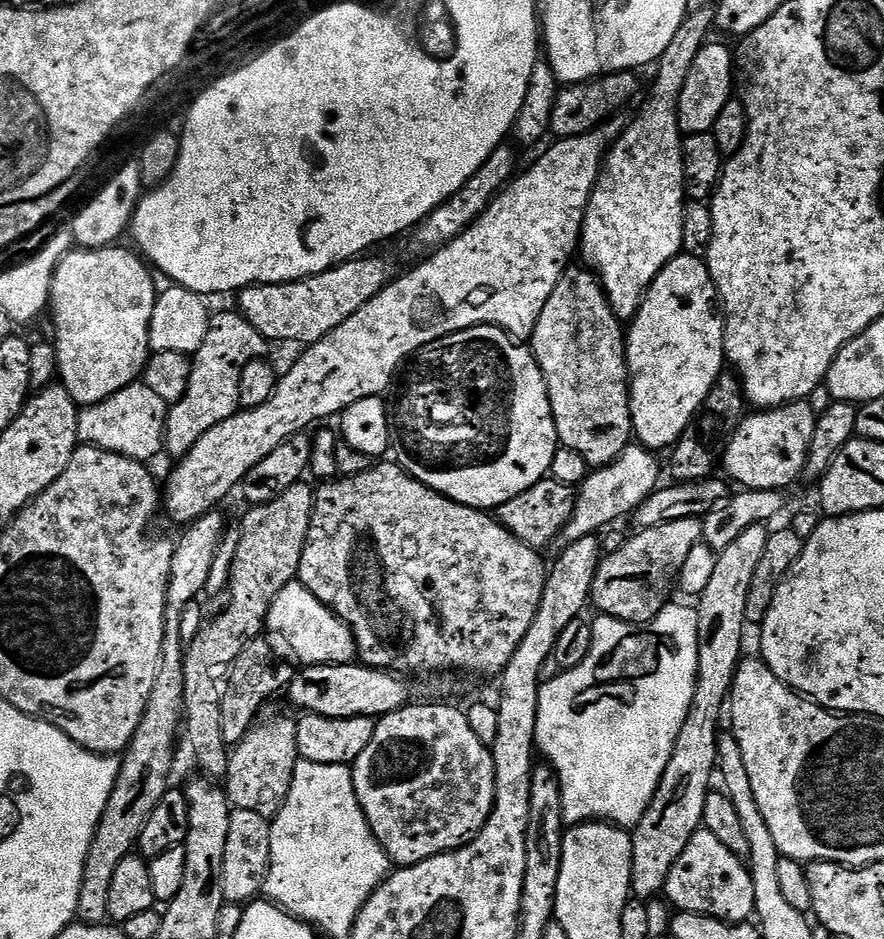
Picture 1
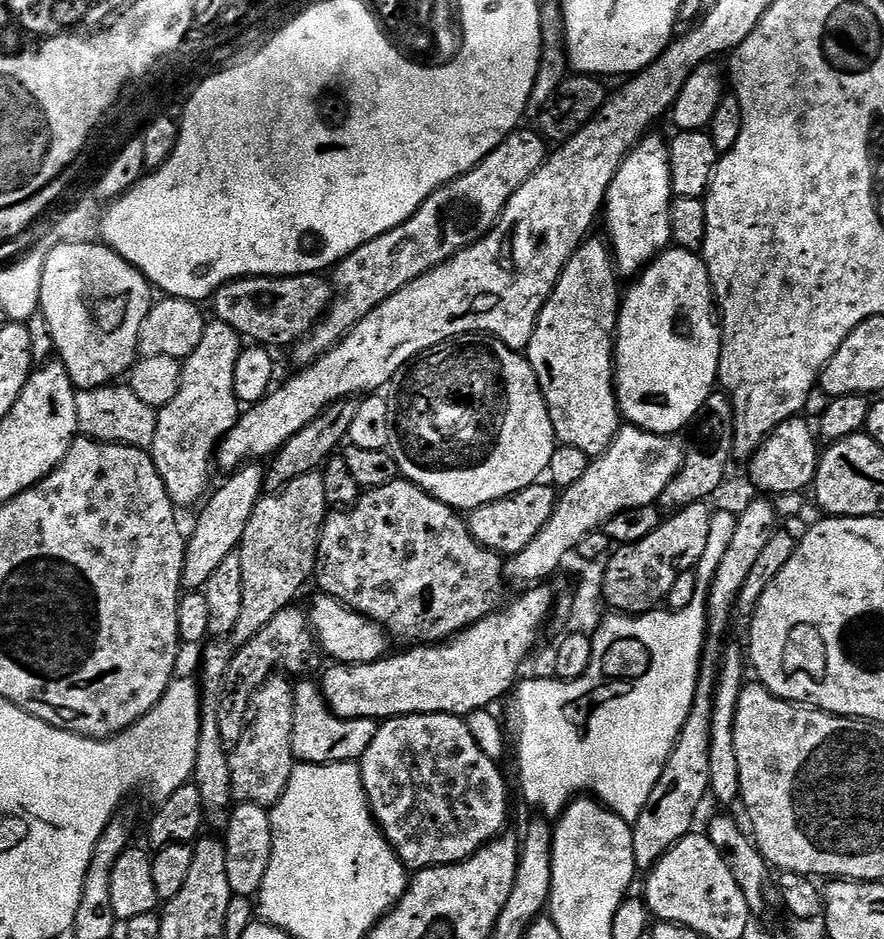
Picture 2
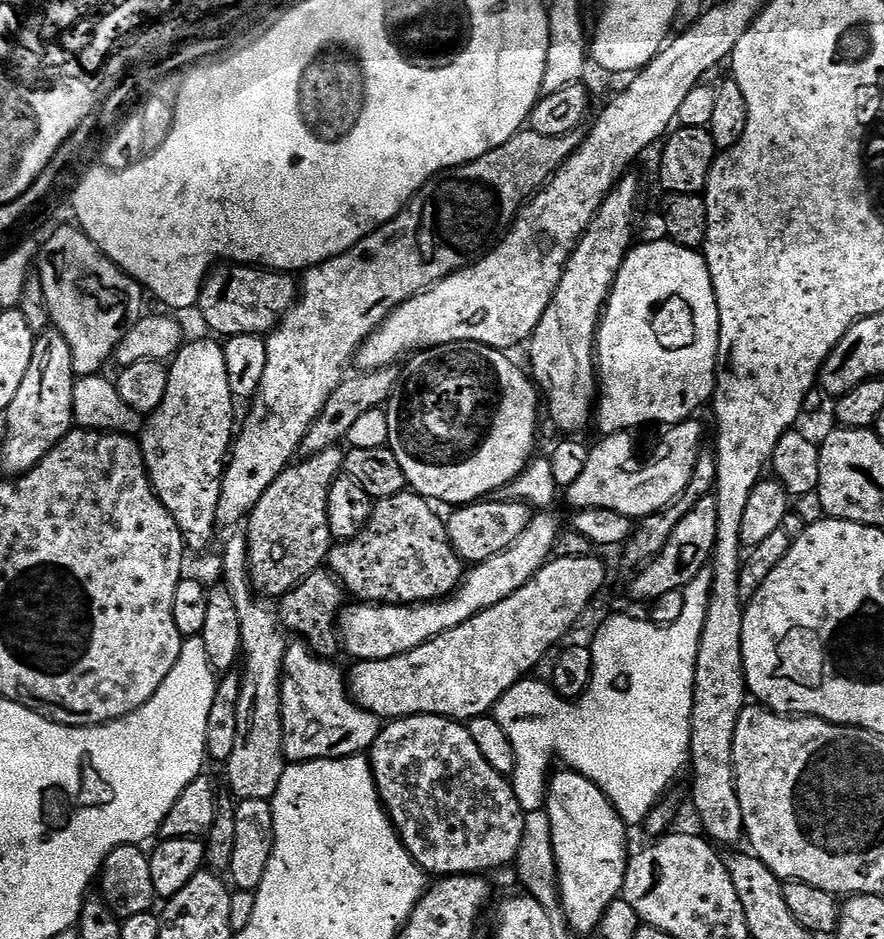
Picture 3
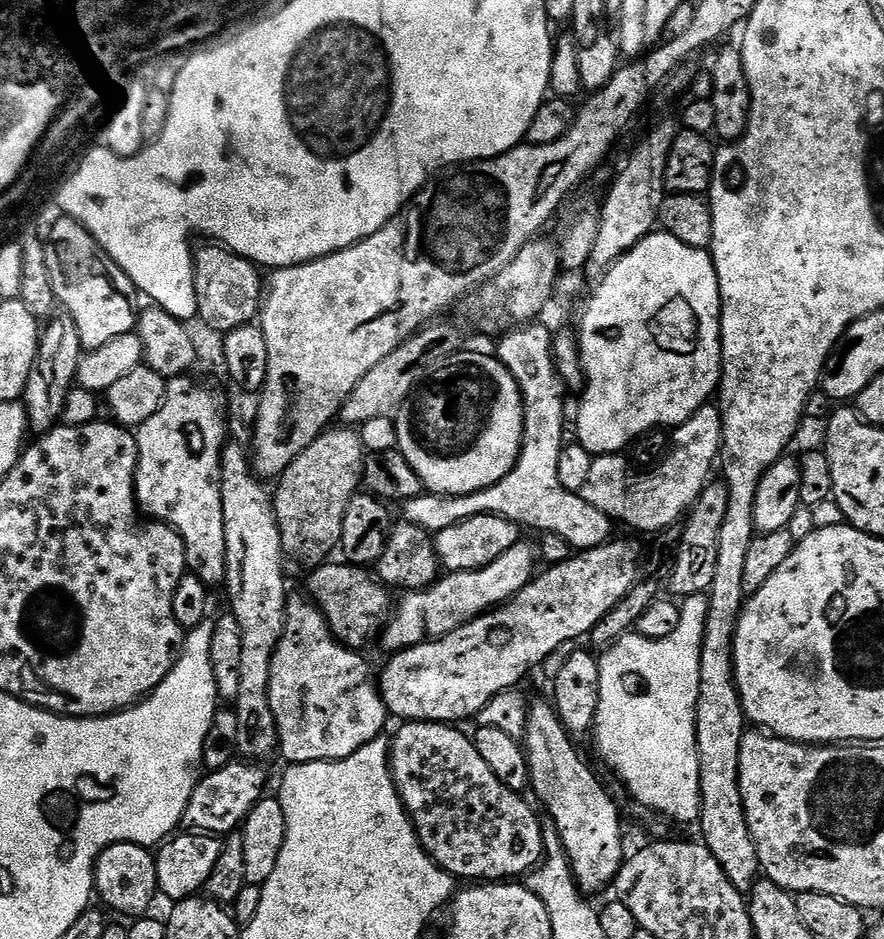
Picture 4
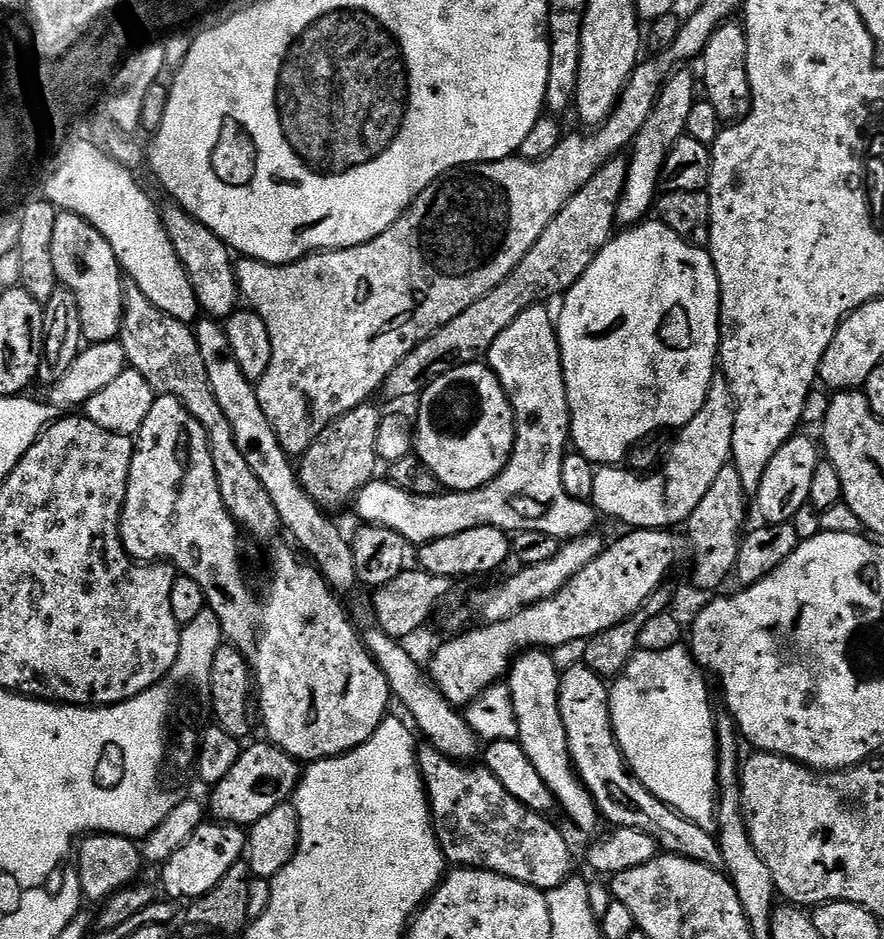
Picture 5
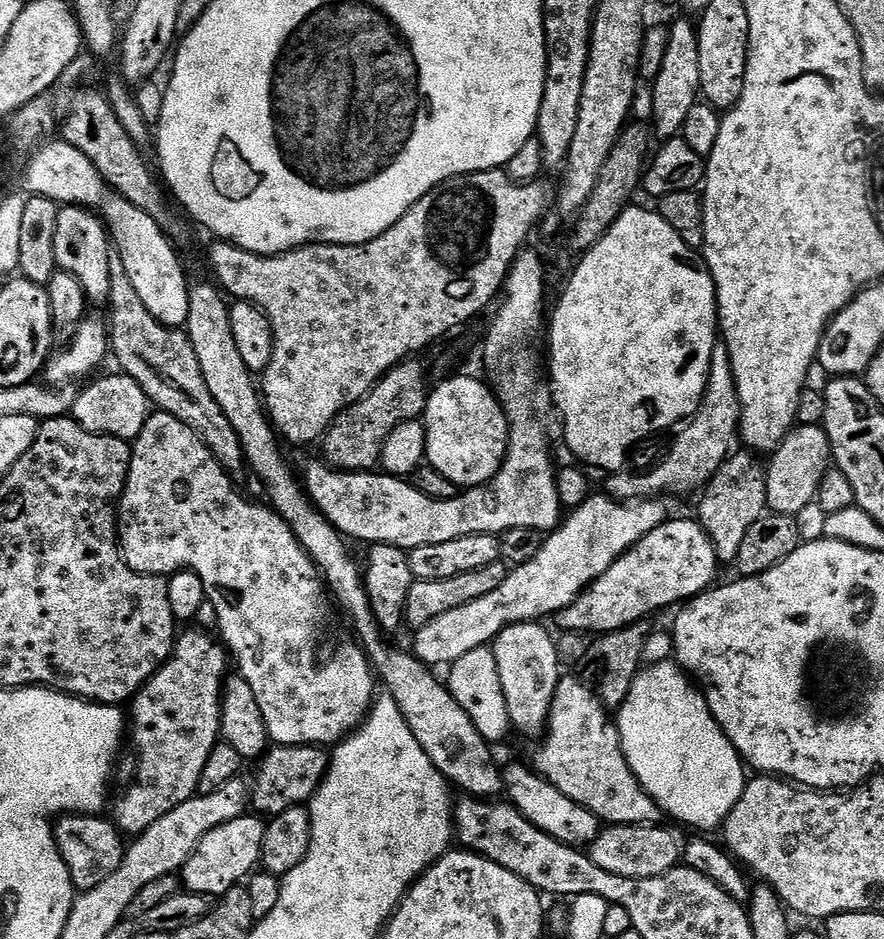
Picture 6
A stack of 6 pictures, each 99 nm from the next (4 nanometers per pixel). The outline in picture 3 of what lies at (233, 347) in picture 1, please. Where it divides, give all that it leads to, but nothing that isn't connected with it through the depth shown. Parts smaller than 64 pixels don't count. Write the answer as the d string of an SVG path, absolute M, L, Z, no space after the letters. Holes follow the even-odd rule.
M208 338L212 340L196 340L185 343L180 351L172 357L167 365L168 381L166 382L166 398L162 398L162 402L156 407L155 412L147 417L146 427L143 429L142 435L139 437L138 443L141 452L144 454L144 465L148 468L148 476L152 479L152 488L156 491L156 496L162 502L162 506L166 506L166 510L170 510L170 514L174 518L174 522L178 522L180 532L184 535L185 545L189 549L192 548L196 552L204 552L212 544L212 539L218 533L218 525L216 515L218 514L218 498L222 490L222 482L224 481L224 469L226 461L230 455L230 449L234 443L234 428L232 432L232 404L234 405L234 397L230 390L230 378L226 378L226 354L224 353L224 345L219 339Z

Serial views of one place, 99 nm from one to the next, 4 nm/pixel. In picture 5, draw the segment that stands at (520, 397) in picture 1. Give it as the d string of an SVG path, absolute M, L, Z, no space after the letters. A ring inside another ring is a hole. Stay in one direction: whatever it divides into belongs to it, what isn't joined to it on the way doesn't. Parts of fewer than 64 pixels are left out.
M487 363L459 364L431 380L418 397L420 409L414 412L414 452L445 489L469 492L486 486L508 464L516 441L516 415Z

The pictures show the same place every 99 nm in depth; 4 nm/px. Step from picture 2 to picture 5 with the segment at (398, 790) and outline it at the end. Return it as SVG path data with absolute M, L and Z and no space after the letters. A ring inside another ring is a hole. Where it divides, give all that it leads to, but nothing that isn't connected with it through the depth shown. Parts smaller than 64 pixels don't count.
M424 746L419 749L418 759L420 762L420 776L424 780L424 790L428 793L428 808L432 812L432 825L436 831L436 837L440 843L440 848L444 852L444 859L449 865L456 868L481 868L484 872L497 872L500 876L505 876L511 880L522 882L526 886L534 886L541 890L557 888L560 883L569 879L572 868L572 856L568 853L568 844L564 841L564 836L548 821L547 815L530 810L526 806L522 806L522 802L518 802L518 798L514 798L514 794L510 794L510 790L506 790L506 786L502 786L502 782L498 782L498 778L494 778L494 774L490 774L490 770L483 766L469 766L464 762L457 762L444 756L434 747Z

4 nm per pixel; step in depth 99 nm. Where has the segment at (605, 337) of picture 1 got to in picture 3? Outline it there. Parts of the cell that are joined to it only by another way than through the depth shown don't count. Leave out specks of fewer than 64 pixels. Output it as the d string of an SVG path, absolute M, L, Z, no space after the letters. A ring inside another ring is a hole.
M626 174L623 178L617 182L616 187L613 188L612 193L605 198L602 202L602 206L598 206L598 210L594 214L594 218L590 222L590 226L582 234L582 238L577 242L576 249L570 254L570 258L566 262L564 267L564 273L562 278L558 282L558 290L554 290L554 298L550 302L550 306L546 306L546 314L542 314L542 322L538 322L538 326L534 330L532 339L527 341L526 349L528 348L528 360L532 363L530 367L530 376L534 381L539 395L541 397L548 396L548 404L546 400L546 416L553 420L558 427L564 431L564 434L584 434L584 432L594 420L594 409L598 404L598 365L596 363L596 332L600 329L600 318L604 315L604 307L608 304L608 295L612 293L612 287L616 281L616 275L620 272L620 267L624 261L624 257L632 251L634 247L634 239L632 235L636 232L636 207L640 204L640 180L633 174Z

